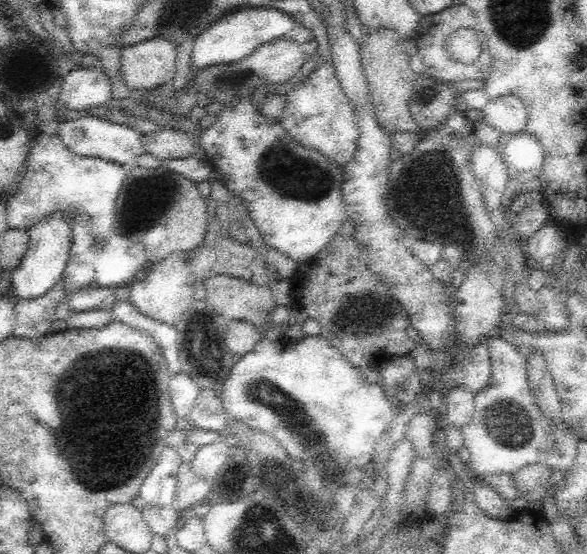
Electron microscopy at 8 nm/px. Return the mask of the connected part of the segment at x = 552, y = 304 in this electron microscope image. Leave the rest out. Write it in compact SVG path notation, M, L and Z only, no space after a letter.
M542 287L540 291L540 305L544 307L542 311L542 319L546 323L546 327L554 333L562 333L568 327L568 319L566 319L566 299L570 295L570 291L556 291L554 287Z

